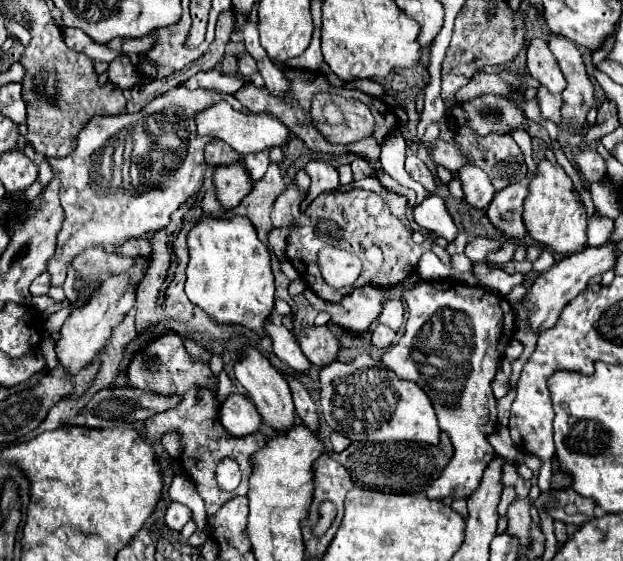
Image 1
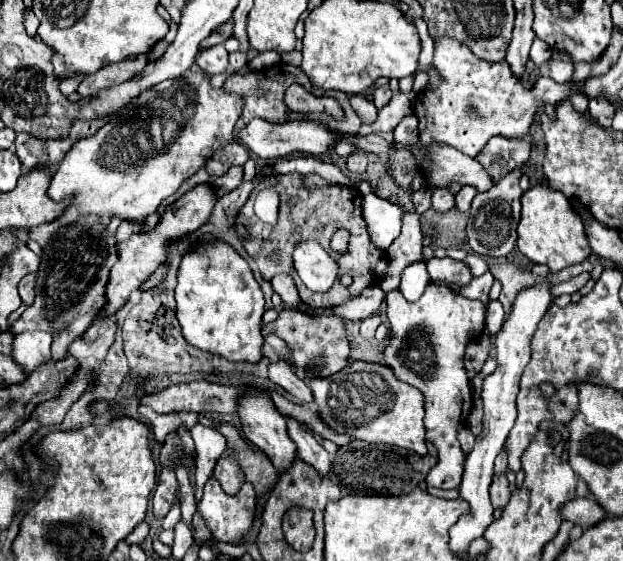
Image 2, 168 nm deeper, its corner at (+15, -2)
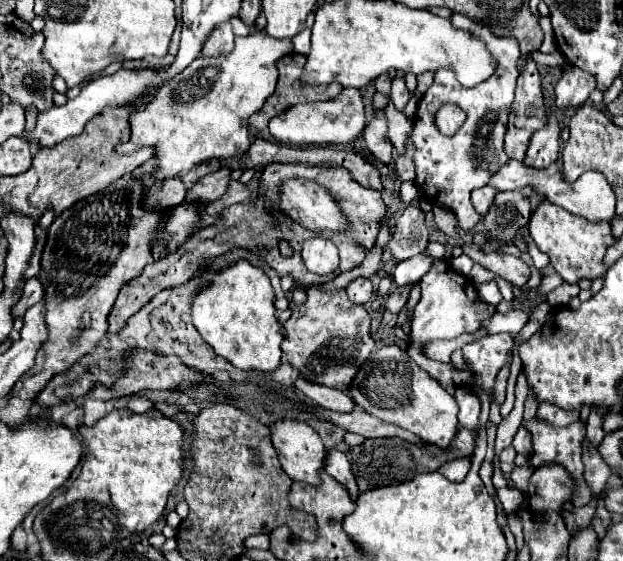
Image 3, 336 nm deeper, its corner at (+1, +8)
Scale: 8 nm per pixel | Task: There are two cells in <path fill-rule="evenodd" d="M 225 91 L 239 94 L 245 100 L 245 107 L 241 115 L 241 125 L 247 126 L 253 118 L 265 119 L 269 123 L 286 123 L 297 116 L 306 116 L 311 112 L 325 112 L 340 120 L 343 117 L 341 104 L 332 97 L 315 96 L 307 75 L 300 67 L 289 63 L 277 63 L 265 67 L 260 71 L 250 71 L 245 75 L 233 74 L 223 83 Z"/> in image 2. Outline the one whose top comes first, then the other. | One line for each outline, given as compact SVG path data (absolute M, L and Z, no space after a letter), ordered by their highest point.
M280 62L260 71L252 70L250 73L245 73L245 75L233 74L223 83L222 88L225 91L241 95L245 100L245 107L240 118L241 125L247 126L253 118L265 119L269 123L282 124L296 117L295 113L290 112L284 102L286 89L295 83L302 85L304 89L310 92L312 91L310 81L300 67Z
M295 83L286 89L284 102L290 112L297 116L306 116L311 112L325 112L340 120L343 117L341 104L332 97L315 96L312 92L303 88L302 85Z

